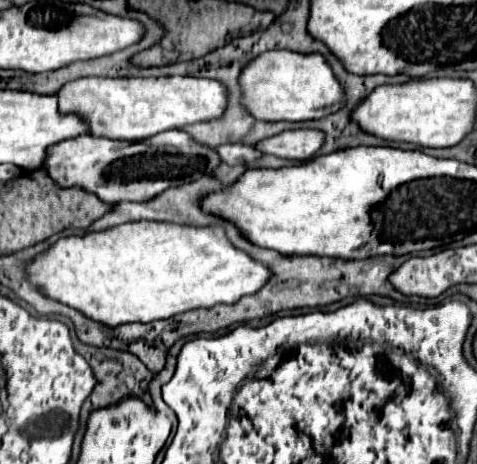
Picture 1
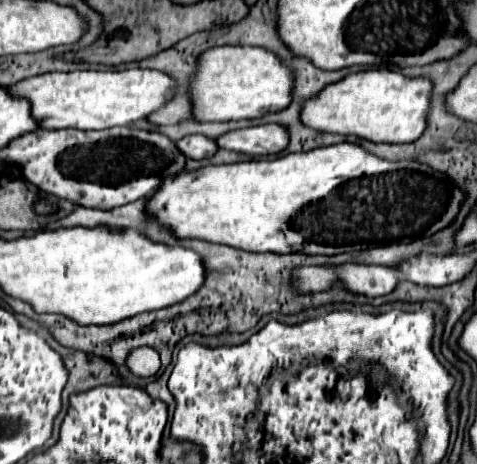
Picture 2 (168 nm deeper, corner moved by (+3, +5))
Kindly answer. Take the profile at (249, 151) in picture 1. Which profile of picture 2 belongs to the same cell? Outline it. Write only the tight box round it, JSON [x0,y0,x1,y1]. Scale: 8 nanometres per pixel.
[177,136,219,160]

